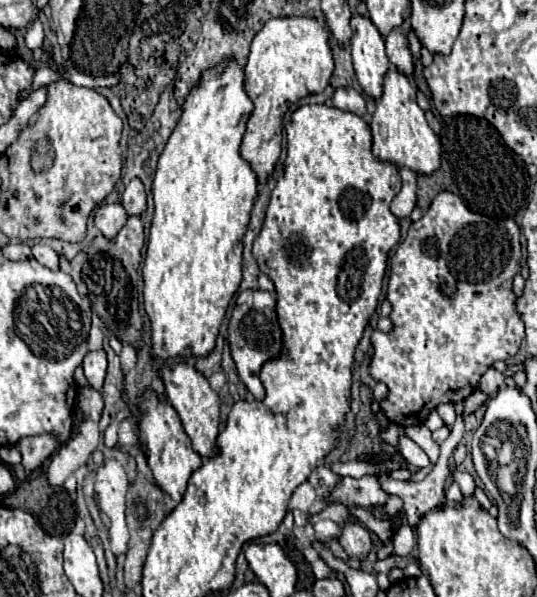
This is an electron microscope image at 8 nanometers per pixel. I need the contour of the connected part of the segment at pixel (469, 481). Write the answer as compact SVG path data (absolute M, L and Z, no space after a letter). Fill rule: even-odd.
M454 470L456 472L456 482L458 482L458 486L460 486L460 490L462 490L462 496L474 496L474 478L468 474L468 472L462 472L462 470Z

